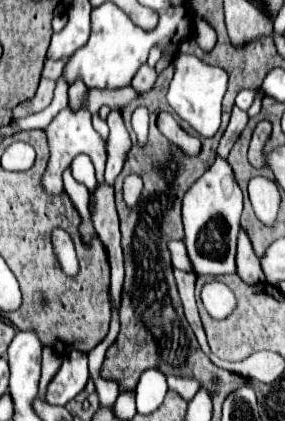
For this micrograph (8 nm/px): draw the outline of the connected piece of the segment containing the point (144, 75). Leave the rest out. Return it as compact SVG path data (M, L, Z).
M142 65L142 67L138 69L138 73L134 75L134 79L132 79L132 87L134 87L138 93L146 93L146 91L150 91L150 89L154 87L156 77L158 77L158 73L156 73L154 69L150 69L148 65Z

